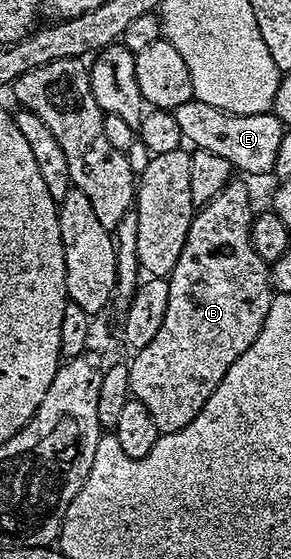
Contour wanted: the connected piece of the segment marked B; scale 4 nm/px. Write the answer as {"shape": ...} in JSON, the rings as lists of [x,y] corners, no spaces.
{"shape":[[[240,178],[233,179],[229,182],[210,203],[203,205],[203,207],[193,215],[192,225],[186,238],[186,246],[182,246],[182,254],[178,254],[178,262],[174,266],[172,275],[167,277],[168,289],[170,290],[170,302],[166,302],[166,318],[162,318],[162,327],[158,330],[158,334],[154,334],[154,339],[150,341],[150,346],[146,346],[140,352],[135,353],[128,364],[128,373],[130,374],[128,386],[131,395],[135,397],[135,399],[143,402],[146,410],[150,410],[150,414],[154,418],[156,425],[160,427],[161,433],[182,430],[200,413],[202,406],[206,402],[206,398],[210,398],[210,394],[214,394],[218,382],[222,382],[226,370],[230,366],[234,366],[234,362],[239,356],[246,354],[246,350],[254,342],[254,338],[258,338],[258,334],[264,325],[266,314],[272,305],[274,289],[270,279],[270,268],[266,261],[257,254],[252,245],[254,211],[252,212],[251,206],[248,205],[248,188],[242,181],[237,179]]]}

